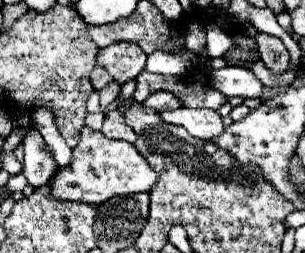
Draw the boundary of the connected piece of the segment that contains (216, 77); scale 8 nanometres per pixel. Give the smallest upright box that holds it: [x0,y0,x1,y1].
[211,67,265,99]

